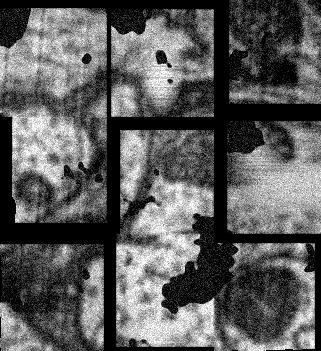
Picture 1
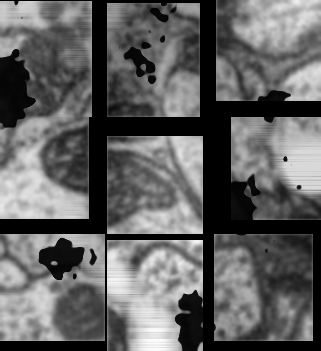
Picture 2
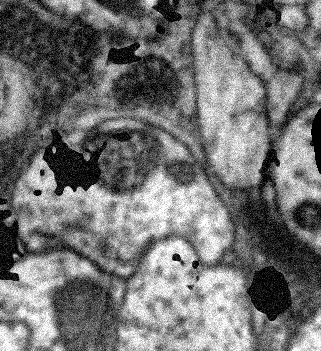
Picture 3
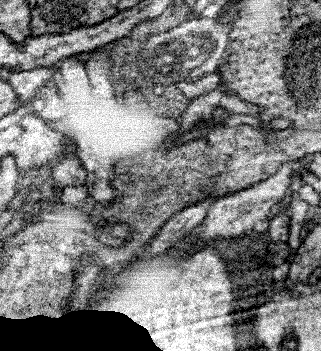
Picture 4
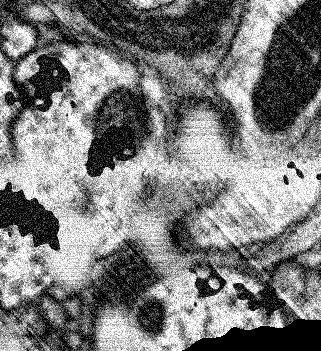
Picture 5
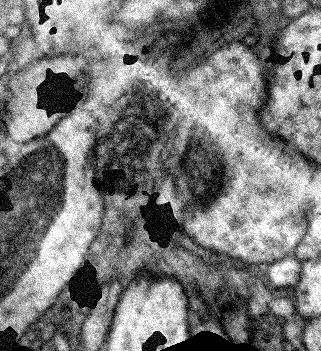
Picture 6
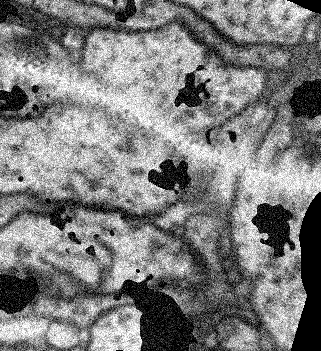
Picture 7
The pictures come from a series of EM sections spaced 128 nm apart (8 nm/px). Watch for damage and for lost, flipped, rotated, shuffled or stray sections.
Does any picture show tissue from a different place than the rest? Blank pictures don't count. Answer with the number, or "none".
4

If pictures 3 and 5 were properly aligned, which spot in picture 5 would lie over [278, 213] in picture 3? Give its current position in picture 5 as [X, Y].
[146, 287]

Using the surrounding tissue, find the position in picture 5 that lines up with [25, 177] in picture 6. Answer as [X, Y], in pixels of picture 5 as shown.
[292, 114]

